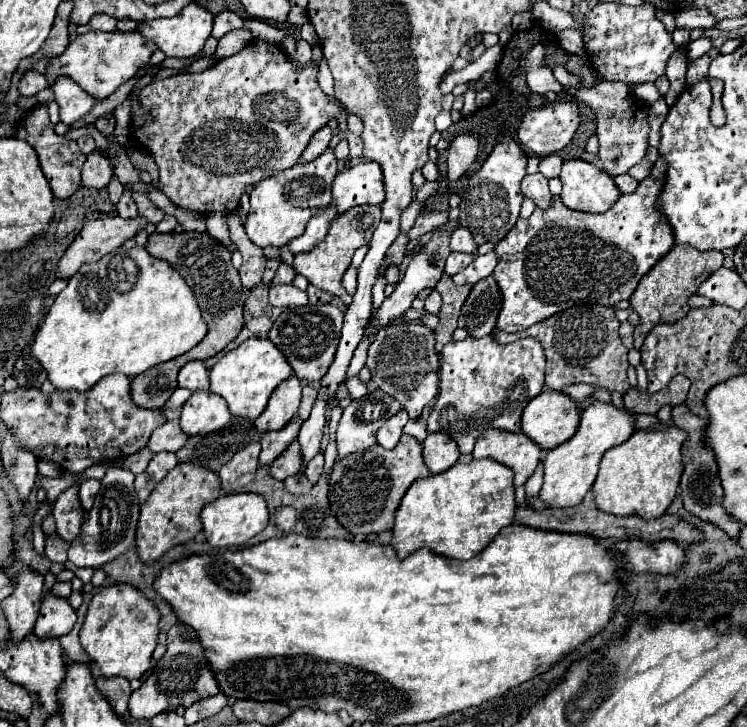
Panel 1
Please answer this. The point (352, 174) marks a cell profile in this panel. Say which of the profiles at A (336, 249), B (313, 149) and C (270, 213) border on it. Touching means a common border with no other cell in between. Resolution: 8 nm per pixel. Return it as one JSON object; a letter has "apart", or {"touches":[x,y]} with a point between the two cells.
{"A":{"touches":[360,204]},"B":"apart","C":{"touches":[330,188]}}

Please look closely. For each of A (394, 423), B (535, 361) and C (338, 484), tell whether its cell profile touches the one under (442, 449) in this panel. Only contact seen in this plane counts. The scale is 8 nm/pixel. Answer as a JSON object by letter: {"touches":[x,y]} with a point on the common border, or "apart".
{"A":"apart","B":{"touches":[450,437]},"C":{"touches":[424,460]}}

